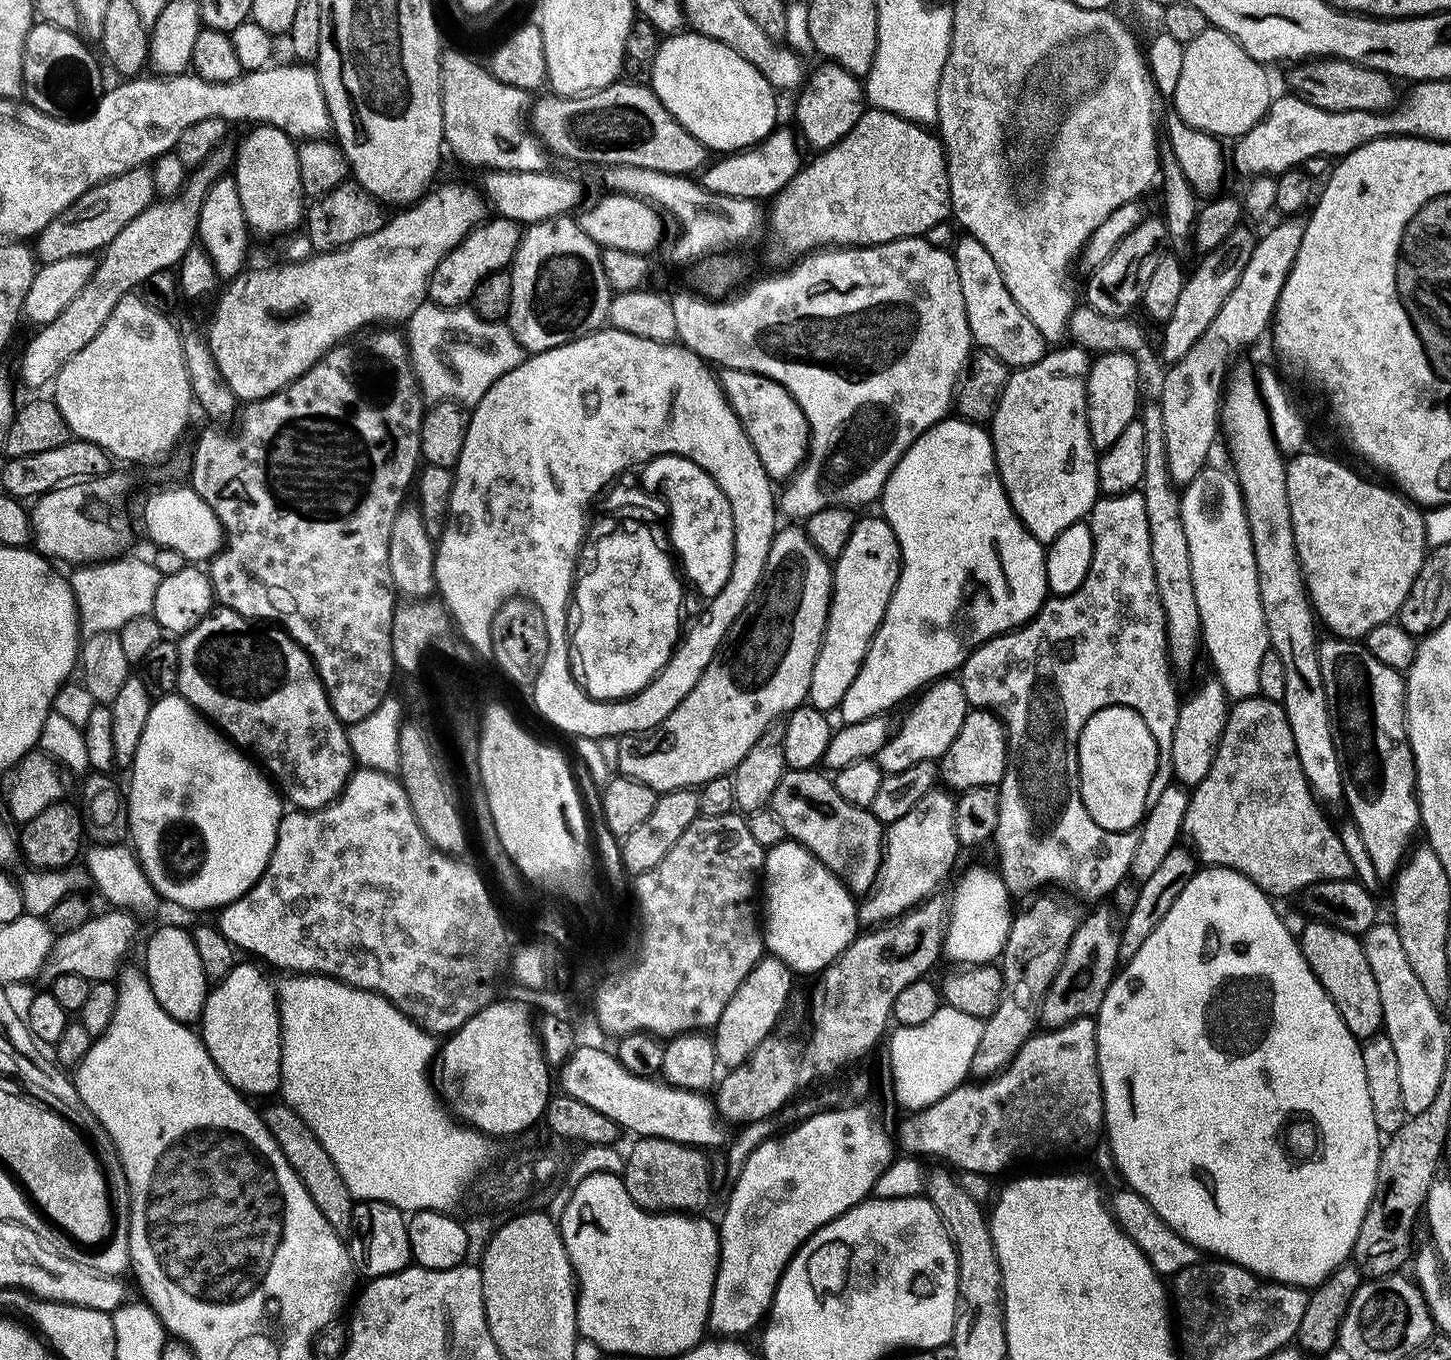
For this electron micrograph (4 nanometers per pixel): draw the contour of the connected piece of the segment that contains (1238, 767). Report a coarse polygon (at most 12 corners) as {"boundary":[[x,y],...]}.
{"boundary":[[1283,703],[1229,707],[1182,836],[1269,898],[1353,879]]}

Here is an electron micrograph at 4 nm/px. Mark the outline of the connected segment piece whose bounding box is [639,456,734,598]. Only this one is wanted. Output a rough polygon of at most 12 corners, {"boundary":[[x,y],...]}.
{"boundary":[[655,456],[643,491],[668,503],[683,579],[717,596],[734,518],[702,466]]}

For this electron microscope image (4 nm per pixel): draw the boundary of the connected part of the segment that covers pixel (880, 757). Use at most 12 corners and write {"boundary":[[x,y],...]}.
{"boundary":[[935,681],[874,758],[885,774],[939,761],[970,711]]}

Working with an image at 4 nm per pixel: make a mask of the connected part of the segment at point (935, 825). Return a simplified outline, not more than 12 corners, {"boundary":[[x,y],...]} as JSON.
{"boundary":[[948,790],[887,825],[858,920],[899,920],[962,855]]}

